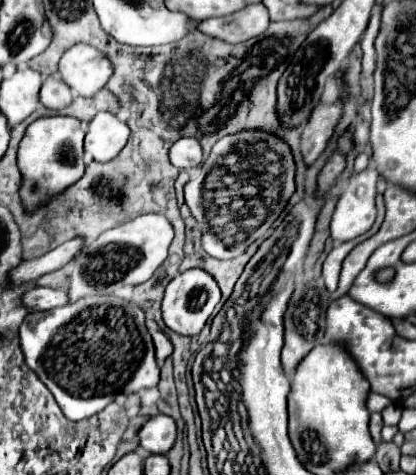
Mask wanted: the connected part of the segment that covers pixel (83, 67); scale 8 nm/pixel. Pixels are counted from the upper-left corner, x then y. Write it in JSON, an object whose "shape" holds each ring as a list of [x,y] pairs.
{"shape":[[[75,45],[63,55],[63,81],[69,85],[73,95],[93,97],[111,77],[109,59],[91,45]]]}

